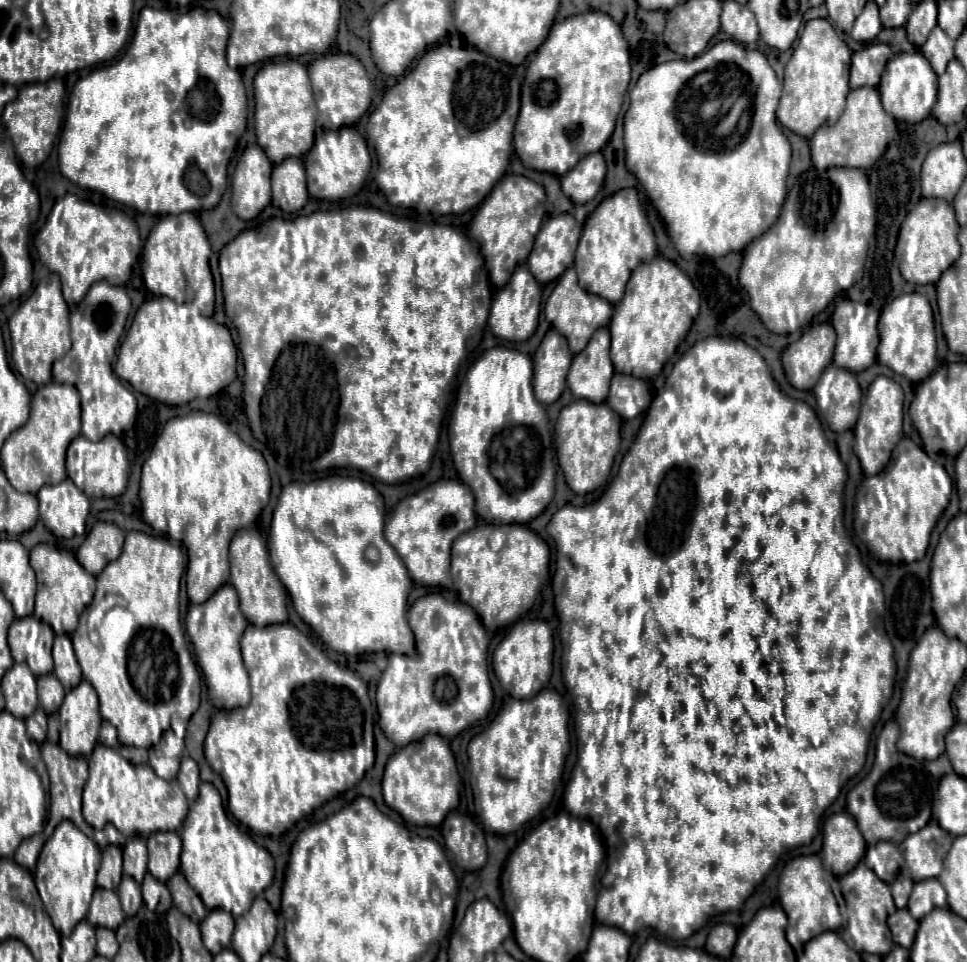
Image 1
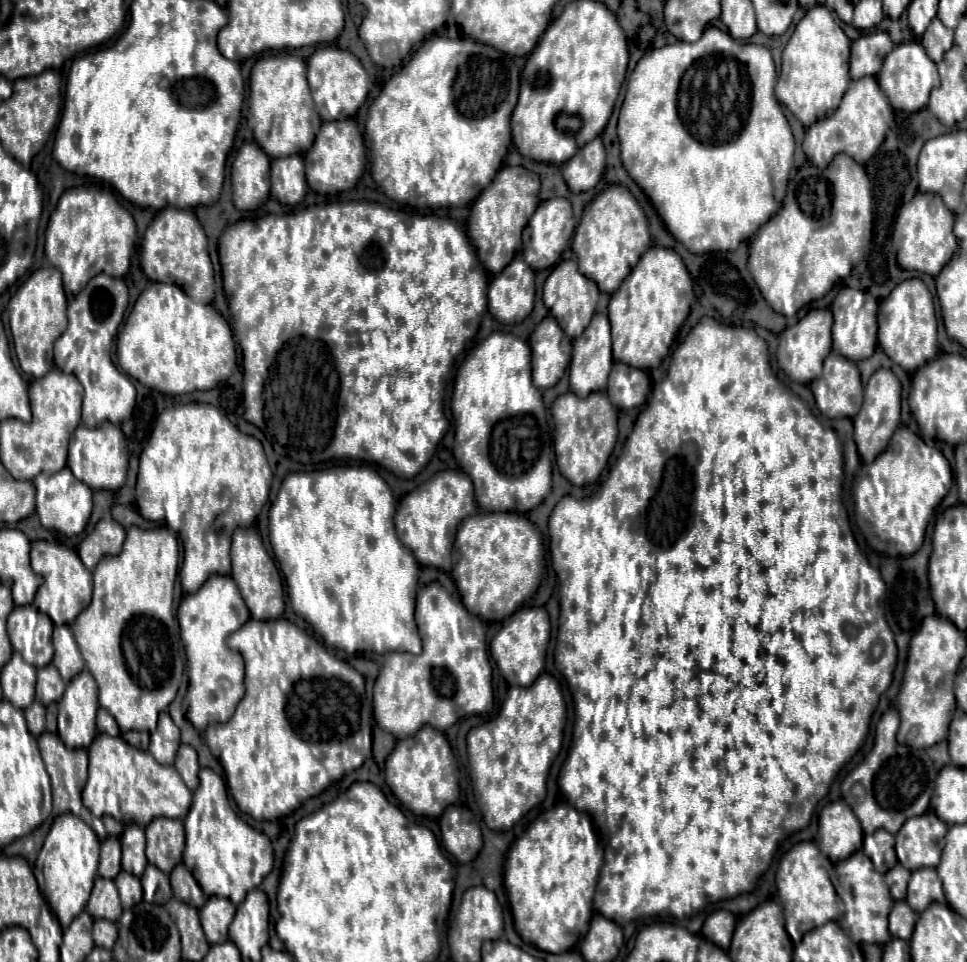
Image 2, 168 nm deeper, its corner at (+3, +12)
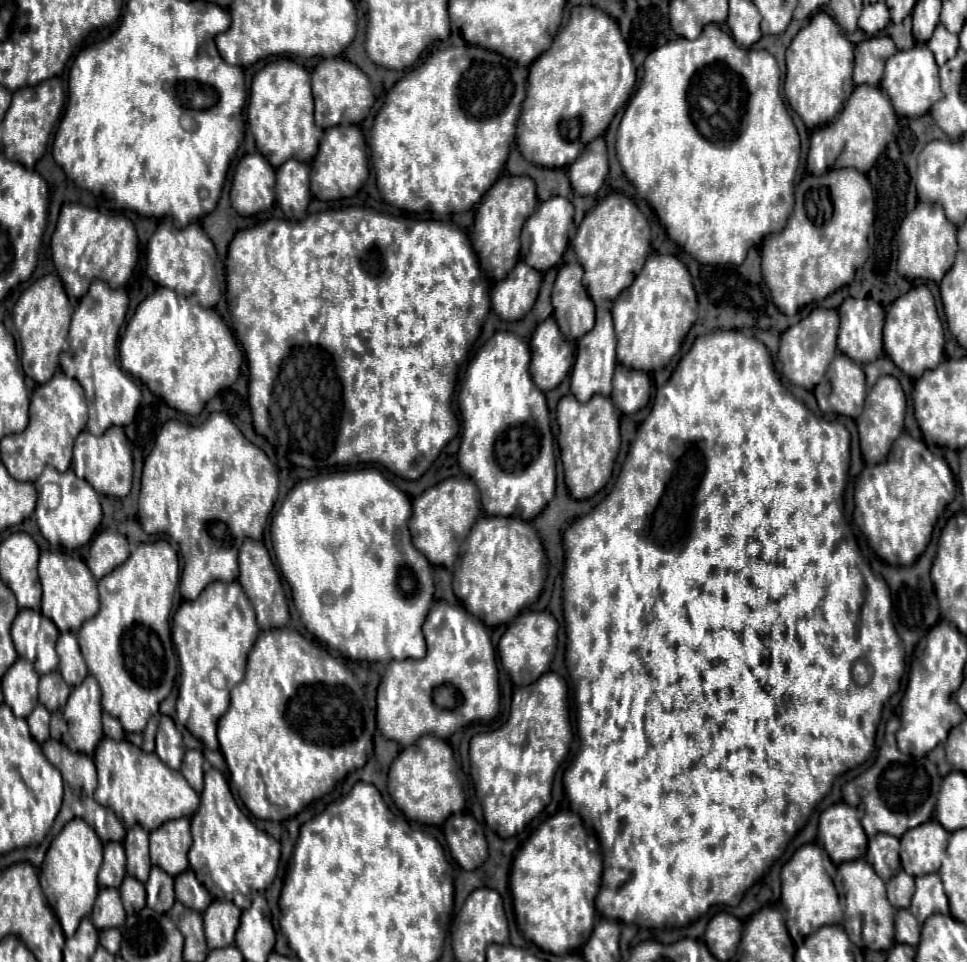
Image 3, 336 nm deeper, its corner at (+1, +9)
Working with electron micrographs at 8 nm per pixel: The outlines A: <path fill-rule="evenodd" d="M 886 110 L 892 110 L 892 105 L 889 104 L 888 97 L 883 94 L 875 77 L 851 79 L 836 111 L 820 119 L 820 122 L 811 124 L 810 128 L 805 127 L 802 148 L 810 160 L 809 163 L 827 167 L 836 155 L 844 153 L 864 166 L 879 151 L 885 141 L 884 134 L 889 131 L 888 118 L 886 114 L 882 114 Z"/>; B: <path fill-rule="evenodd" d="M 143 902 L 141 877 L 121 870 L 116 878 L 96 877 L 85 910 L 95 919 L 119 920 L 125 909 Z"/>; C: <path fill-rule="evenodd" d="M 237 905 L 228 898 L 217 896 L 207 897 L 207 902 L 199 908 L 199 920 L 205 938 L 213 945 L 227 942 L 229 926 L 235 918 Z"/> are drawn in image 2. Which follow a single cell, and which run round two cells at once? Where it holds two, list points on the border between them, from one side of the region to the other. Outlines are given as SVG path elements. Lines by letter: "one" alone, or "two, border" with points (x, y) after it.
A: one
B: two, border (113, 880), (121, 906), (124, 909)
C: one

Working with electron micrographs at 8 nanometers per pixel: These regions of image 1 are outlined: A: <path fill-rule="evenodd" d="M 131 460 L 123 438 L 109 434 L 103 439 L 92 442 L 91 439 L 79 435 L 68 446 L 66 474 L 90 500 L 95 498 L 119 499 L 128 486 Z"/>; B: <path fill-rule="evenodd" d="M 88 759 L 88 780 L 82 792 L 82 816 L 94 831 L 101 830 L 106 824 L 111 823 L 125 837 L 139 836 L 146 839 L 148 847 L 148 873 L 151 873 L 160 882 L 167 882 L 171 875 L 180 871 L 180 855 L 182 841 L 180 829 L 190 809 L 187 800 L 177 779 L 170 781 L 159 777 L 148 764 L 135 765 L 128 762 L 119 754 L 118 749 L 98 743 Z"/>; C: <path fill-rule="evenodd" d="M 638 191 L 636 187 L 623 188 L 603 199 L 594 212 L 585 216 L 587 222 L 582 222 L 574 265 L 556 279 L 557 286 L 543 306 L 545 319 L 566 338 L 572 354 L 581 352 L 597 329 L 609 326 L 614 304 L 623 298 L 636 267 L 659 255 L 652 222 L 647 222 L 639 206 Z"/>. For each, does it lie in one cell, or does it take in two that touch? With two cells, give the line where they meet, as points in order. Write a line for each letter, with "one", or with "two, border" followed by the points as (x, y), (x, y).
A: one
B: two, border (178, 832), (176, 830), (160, 830), (153, 832), (147, 839)
C: two, border (573, 266), (576, 272), (577, 283), (583, 289), (606, 299), (613, 305)

